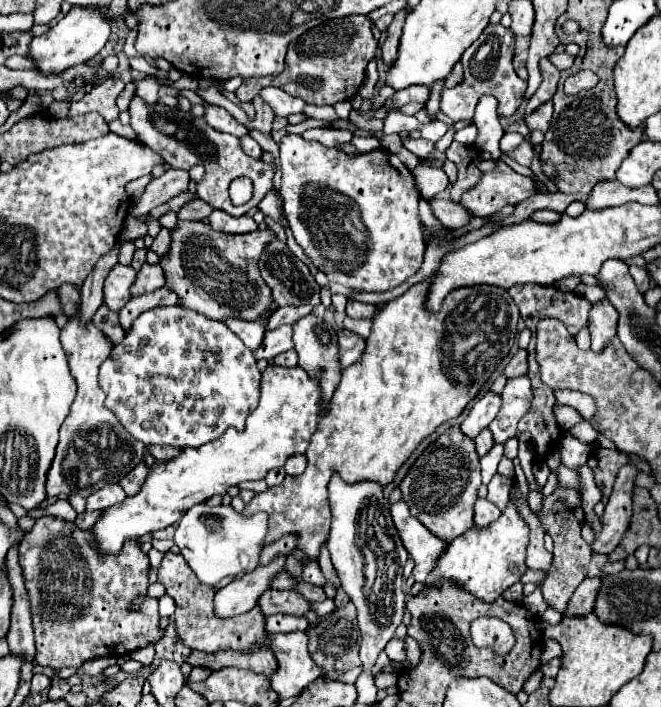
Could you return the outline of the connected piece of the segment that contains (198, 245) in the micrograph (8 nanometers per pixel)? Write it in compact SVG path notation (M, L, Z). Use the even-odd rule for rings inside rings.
M178 222L172 232L170 252L160 258L166 284L180 296L182 306L212 320L234 316L258 320L268 312L268 304L272 302L272 292L258 272L258 258L272 240L276 240L276 236L268 228L248 234L224 234L212 230L208 222Z

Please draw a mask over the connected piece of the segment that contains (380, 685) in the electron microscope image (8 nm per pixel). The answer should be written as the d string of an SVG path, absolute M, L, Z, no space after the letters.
M378 673L375 676L375 685L378 690L382 690L397 685L398 675L391 673Z

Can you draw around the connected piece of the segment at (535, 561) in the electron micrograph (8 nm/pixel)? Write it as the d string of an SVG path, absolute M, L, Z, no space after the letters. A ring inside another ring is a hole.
M518 484L512 486L510 500L516 500L516 508L520 508L520 516L524 516L524 520L530 528L530 538L528 538L528 548L526 548L526 566L548 572L548 568L552 564L552 556L544 550L544 530L540 528L540 520L534 518L534 512L526 504Z

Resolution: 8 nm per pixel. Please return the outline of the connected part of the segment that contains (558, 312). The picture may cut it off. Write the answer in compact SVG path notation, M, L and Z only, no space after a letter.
M520 284L512 286L510 290L512 300L520 308L520 316L530 332L534 332L538 320L546 316L562 320L572 336L576 336L576 332L588 324L592 304L574 292L560 292L558 288L536 284Z

